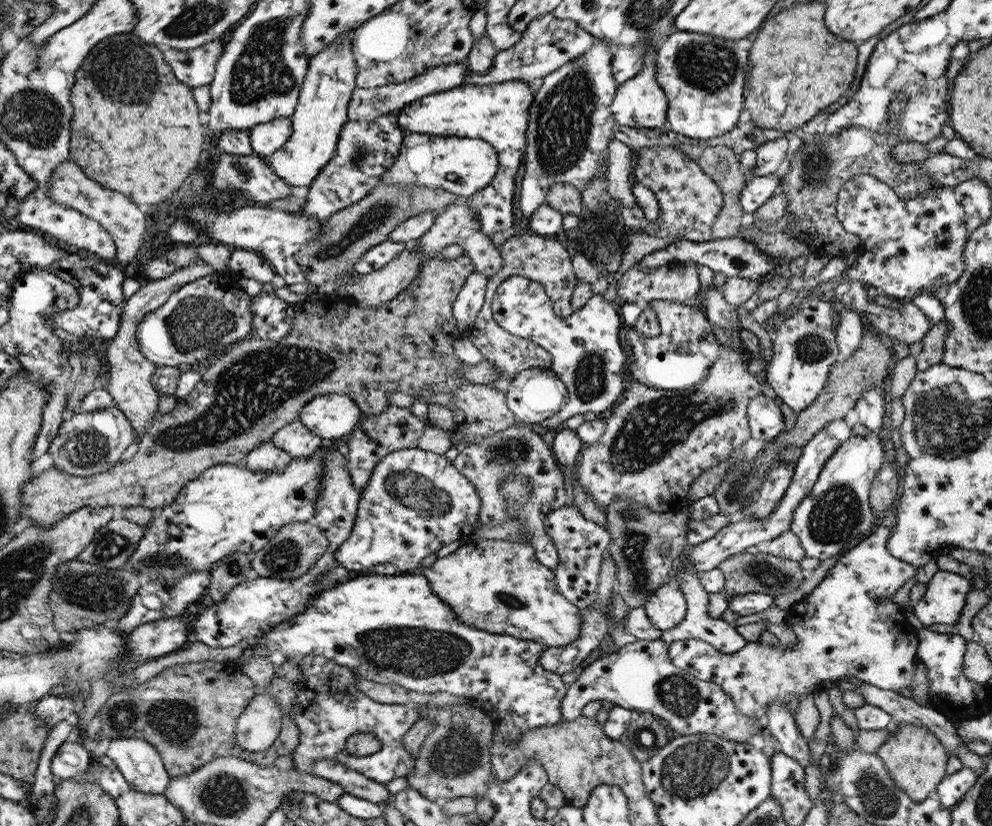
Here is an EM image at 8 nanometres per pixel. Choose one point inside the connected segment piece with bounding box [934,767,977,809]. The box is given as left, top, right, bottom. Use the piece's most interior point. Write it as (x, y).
(953, 787)

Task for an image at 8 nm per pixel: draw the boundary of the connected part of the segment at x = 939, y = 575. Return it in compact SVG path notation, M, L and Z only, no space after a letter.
M939 569L928 582L925 595L914 602L914 615L926 627L933 624L955 626L970 590L972 581L968 578Z

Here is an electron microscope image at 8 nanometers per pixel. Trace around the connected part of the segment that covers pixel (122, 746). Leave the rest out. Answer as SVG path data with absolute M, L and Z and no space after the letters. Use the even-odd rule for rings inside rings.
M112 739L106 754L122 773L130 788L137 792L163 795L170 775L153 745L142 739Z

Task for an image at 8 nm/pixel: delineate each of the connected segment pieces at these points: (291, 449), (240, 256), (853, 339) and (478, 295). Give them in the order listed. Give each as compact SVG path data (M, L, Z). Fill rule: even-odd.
M296 418L273 435L272 441L288 451L292 458L312 455L322 444L322 437L312 433L300 419Z
M233 248L227 268L231 274L252 278L261 284L270 283L276 274L264 256L246 249Z
M839 306L839 322L836 328L836 340L839 346L840 359L848 360L860 346L862 340L862 324L860 316L846 306Z
M474 270L466 280L462 291L456 296L453 314L458 329L469 330L476 321L485 304L487 280L482 274Z

